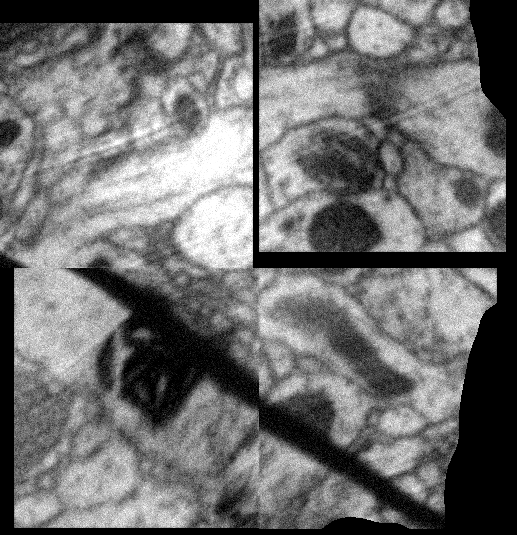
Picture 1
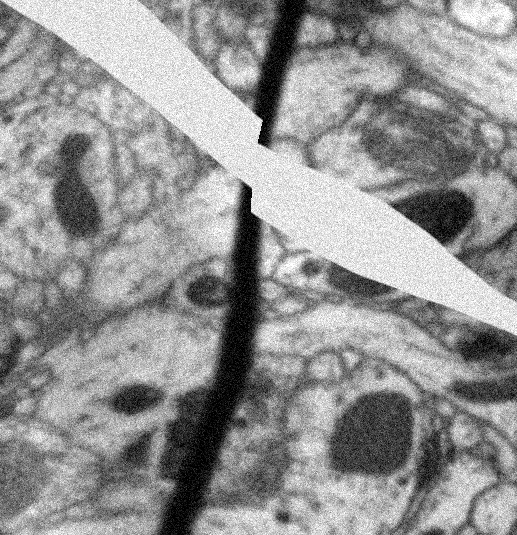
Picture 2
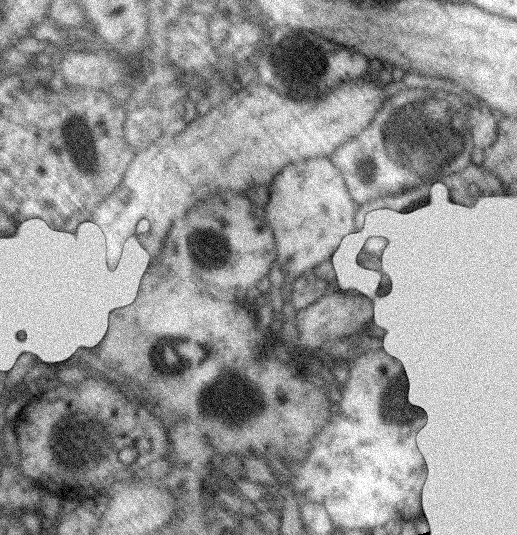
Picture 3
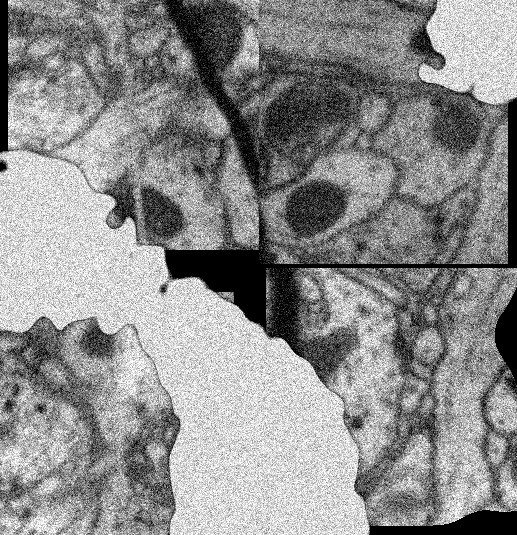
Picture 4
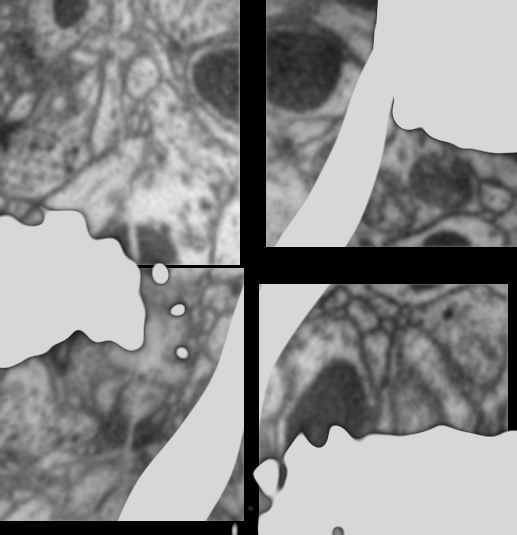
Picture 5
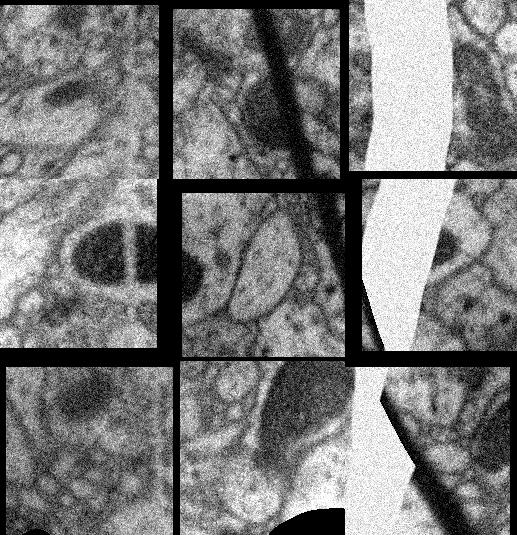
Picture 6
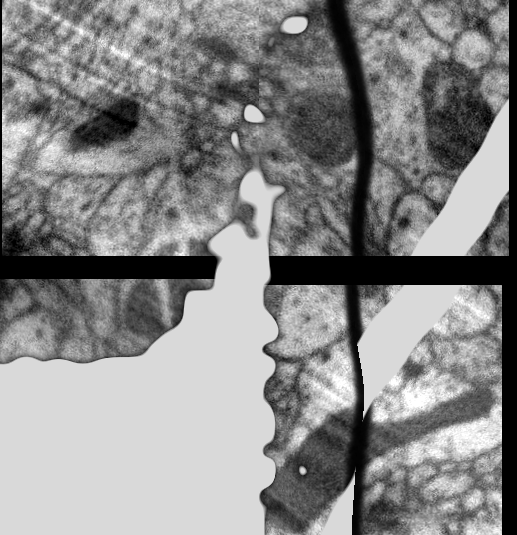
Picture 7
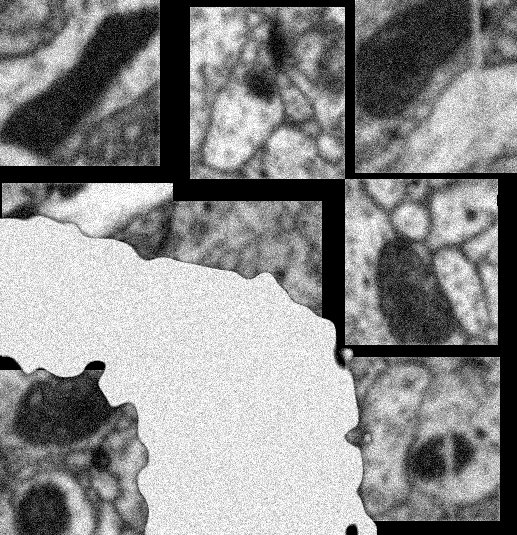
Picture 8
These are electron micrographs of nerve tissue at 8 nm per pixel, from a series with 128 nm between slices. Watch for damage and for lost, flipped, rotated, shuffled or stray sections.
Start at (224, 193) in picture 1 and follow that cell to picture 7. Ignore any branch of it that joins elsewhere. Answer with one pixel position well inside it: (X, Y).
(326, 305)

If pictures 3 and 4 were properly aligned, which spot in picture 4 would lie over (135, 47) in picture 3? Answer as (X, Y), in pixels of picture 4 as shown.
(103, 5)

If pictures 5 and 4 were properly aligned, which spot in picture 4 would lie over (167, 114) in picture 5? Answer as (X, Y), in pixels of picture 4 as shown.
(181, 64)

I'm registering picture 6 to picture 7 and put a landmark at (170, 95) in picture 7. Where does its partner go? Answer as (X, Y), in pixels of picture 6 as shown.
(132, 78)

